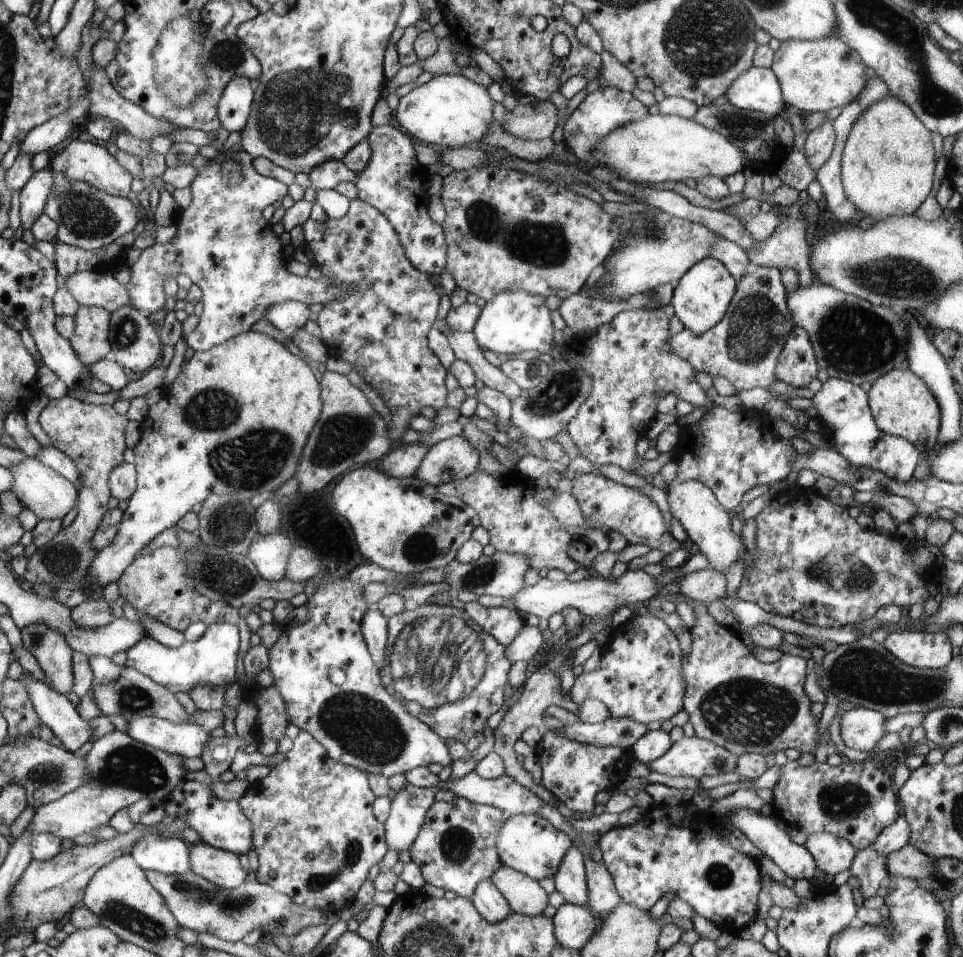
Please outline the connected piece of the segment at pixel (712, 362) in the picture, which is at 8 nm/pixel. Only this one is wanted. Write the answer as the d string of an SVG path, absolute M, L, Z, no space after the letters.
M755 267L749 274L737 280L737 291L732 304L720 323L702 335L696 335L693 331L684 329L670 336L668 346L674 354L690 362L690 366L698 370L698 373L705 372L711 377L726 378L737 391L760 387L774 395L771 384L780 381L777 374L778 358L795 327L793 315L790 314L788 289L782 283L781 271L778 268Z

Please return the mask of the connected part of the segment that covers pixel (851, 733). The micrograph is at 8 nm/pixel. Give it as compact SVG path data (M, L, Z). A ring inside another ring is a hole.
M857 707L844 712L840 718L842 741L848 750L876 751L886 733L886 718L880 712Z

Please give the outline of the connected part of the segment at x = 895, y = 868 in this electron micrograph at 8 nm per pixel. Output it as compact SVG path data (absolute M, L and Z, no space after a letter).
M912 845L886 856L886 870L889 876L908 877L912 879L935 877L935 860L923 854Z

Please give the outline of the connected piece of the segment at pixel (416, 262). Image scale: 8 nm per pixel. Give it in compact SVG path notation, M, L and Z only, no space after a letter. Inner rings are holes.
M394 123L370 130L365 140L370 146L371 156L368 166L364 166L362 172L356 172L354 184L358 188L358 198L376 207L393 224L402 248L417 270L439 277L446 270L447 246L441 225L430 218L427 210L430 196L426 183L431 175L416 160L416 142Z

